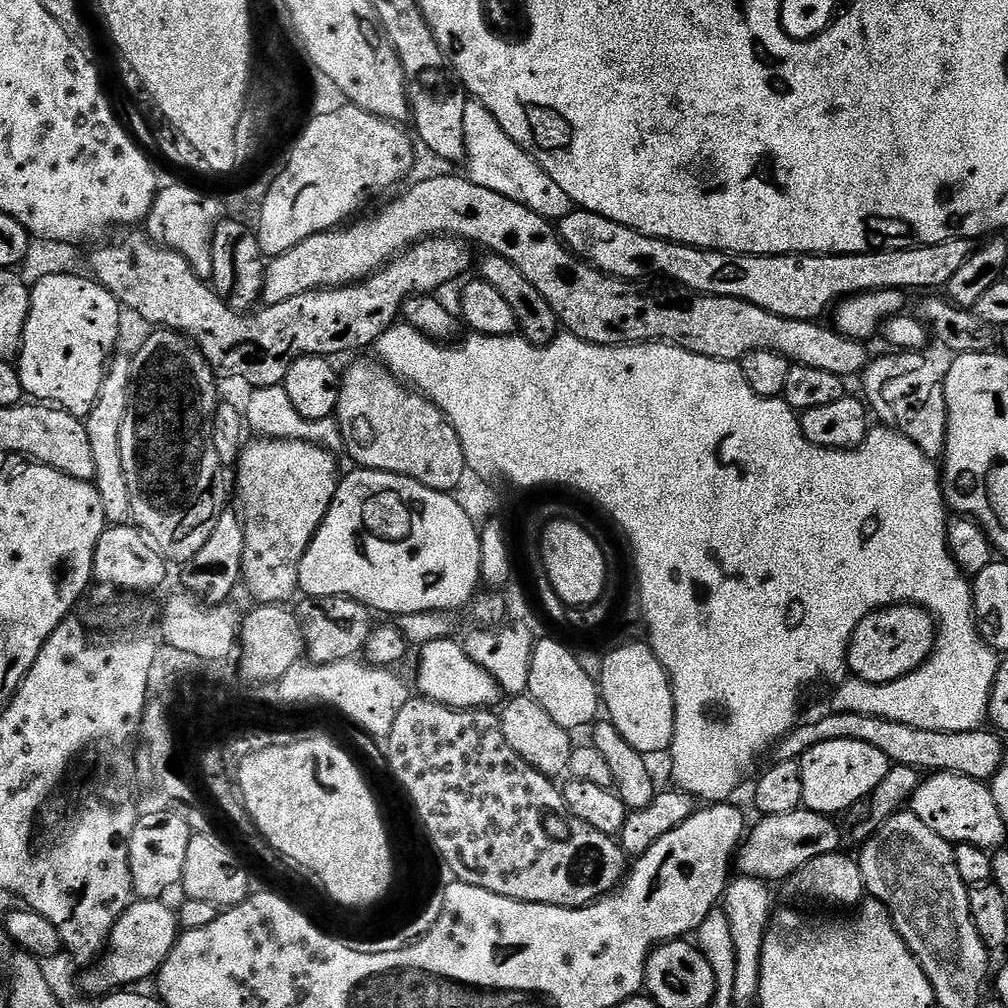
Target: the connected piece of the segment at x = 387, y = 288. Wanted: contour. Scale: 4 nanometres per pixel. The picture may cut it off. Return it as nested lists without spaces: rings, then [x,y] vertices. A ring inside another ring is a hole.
[[[140,230],[125,231],[125,236],[113,244],[104,242],[93,247],[96,249],[92,252],[91,275],[100,281],[103,288],[110,290],[110,294],[114,294],[114,298],[127,311],[129,308],[130,311],[137,312],[146,323],[152,324],[148,326],[163,326],[188,337],[207,358],[213,372],[221,377],[229,376],[232,380],[245,380],[252,384],[253,389],[283,385],[286,370],[290,370],[290,366],[294,366],[294,362],[303,356],[336,358],[339,352],[371,349],[381,333],[397,323],[404,304],[411,296],[439,293],[439,288],[458,279],[472,264],[473,249],[465,241],[455,236],[433,236],[431,240],[421,240],[419,244],[405,248],[400,255],[359,284],[347,284],[345,288],[321,288],[319,292],[298,294],[298,298],[270,304],[251,314],[245,314],[230,310],[230,306],[222,302],[211,283],[200,280],[198,274],[194,274],[190,262],[186,262],[182,254],[171,252],[169,248],[155,244],[143,231],[136,231]]]

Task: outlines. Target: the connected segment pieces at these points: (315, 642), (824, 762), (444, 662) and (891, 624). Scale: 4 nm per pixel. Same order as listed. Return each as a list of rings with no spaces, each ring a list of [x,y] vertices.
[[[313,596],[301,601],[298,619],[304,632],[306,656],[311,663],[342,662],[363,653],[374,627],[372,609],[349,596]]]
[[[839,740],[838,742],[822,742],[801,756],[802,798],[803,807],[823,816],[835,817],[836,812],[847,813],[860,801],[867,801],[872,792],[886,778],[892,769],[892,761],[878,750],[878,746],[870,746],[866,742]]]
[[[448,637],[421,645],[417,688],[419,693],[429,700],[456,709],[495,707],[502,698],[500,684],[488,671],[478,666],[466,654],[463,645],[455,640]]]
[[[893,604],[890,608],[872,612],[862,618],[852,635],[848,647],[851,675],[871,684],[885,684],[918,670],[936,648],[937,627],[932,613],[919,604]]]

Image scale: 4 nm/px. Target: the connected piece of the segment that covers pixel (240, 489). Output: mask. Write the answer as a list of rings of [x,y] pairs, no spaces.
[[[256,438],[251,442],[245,443],[244,450],[240,454],[240,459],[234,465],[236,471],[236,484],[234,480],[234,492],[240,495],[240,508],[244,522],[244,557],[242,558],[242,580],[248,584],[248,592],[260,604],[283,604],[289,603],[288,599],[292,595],[300,592],[300,579],[298,570],[302,566],[302,558],[314,538],[314,534],[320,529],[320,523],[326,518],[326,510],[330,510],[330,502],[334,502],[336,488],[342,479],[342,472],[336,469],[336,460],[329,449],[323,448],[321,444],[311,444],[308,440],[270,440],[267,438]]]

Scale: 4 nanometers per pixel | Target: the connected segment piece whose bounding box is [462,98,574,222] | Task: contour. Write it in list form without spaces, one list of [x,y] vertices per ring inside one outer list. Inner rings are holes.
[[[469,99],[466,103],[466,114],[462,114],[462,130],[466,130],[466,165],[467,179],[478,186],[486,186],[486,190],[494,190],[494,194],[502,194],[502,198],[510,198],[514,202],[522,202],[530,210],[553,222],[559,222],[574,208],[572,199],[540,169],[540,163],[531,156],[502,126],[498,126],[498,118],[482,106],[478,99]]]

